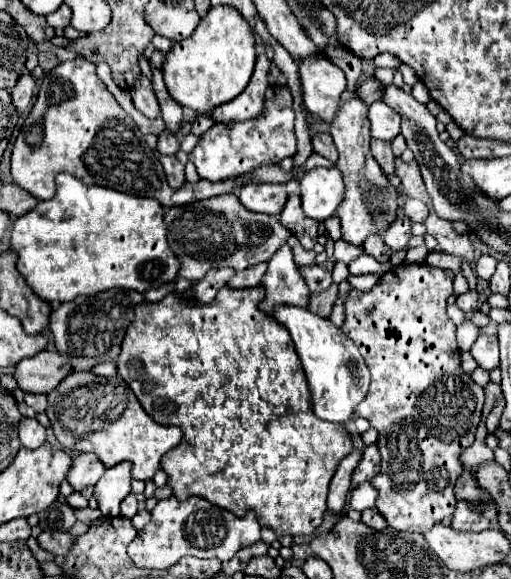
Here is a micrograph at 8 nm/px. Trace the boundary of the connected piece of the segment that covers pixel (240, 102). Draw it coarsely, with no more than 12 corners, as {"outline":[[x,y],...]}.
{"outline":[[259,55],[245,91],[215,107],[215,123],[257,119],[265,107],[269,59]]}

